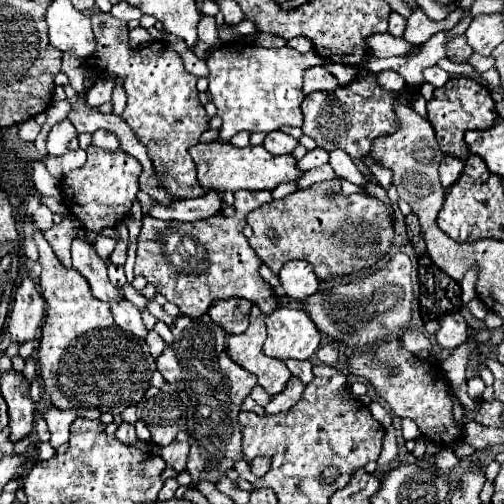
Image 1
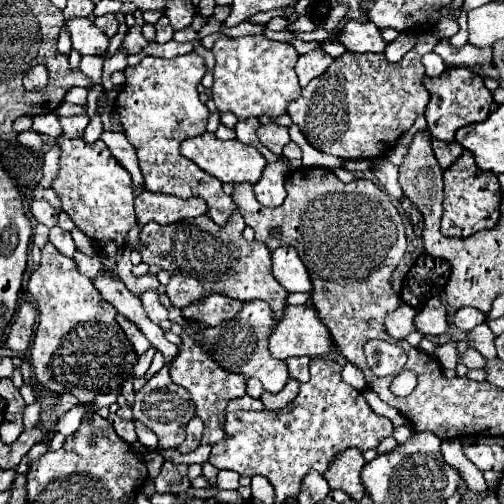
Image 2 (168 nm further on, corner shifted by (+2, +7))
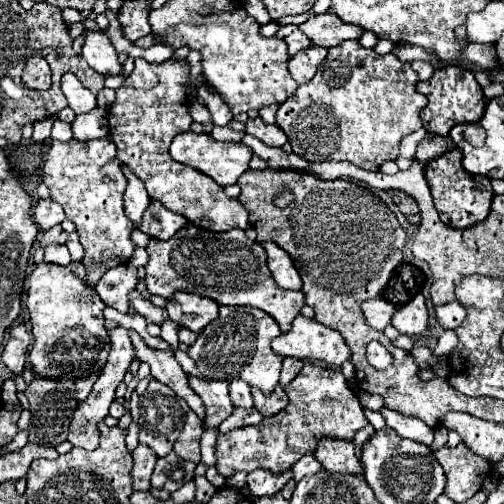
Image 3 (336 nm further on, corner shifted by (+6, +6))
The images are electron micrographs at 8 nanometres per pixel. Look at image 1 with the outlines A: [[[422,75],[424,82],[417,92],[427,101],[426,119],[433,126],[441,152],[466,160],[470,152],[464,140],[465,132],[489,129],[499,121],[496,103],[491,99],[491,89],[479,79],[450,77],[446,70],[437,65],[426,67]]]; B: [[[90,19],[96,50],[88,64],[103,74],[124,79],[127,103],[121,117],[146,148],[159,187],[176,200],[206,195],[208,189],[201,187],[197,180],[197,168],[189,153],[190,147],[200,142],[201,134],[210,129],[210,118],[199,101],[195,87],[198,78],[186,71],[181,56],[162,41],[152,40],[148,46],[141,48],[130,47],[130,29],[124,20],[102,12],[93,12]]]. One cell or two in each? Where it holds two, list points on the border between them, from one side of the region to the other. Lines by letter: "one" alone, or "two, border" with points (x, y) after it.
A: two, border (450, 77), (439, 87), (426, 81), (424, 82)
B: one

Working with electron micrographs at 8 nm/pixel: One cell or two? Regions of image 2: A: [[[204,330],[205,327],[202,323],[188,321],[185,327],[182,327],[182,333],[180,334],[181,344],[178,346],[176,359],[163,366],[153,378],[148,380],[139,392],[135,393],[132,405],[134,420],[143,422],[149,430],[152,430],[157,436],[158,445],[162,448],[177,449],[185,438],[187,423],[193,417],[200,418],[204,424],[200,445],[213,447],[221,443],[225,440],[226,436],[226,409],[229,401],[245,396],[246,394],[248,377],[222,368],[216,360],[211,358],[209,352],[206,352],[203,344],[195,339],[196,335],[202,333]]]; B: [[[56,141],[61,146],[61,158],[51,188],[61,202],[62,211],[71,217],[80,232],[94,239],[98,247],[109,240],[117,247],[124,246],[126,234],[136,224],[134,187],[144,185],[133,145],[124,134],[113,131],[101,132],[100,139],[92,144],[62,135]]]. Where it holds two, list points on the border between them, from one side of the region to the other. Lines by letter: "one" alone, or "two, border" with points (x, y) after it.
A: two, border (166, 365), (170, 377), (188, 392), (194, 404), (195, 416)
B: two, border (100, 138), (110, 153), (130, 175), (133, 187)

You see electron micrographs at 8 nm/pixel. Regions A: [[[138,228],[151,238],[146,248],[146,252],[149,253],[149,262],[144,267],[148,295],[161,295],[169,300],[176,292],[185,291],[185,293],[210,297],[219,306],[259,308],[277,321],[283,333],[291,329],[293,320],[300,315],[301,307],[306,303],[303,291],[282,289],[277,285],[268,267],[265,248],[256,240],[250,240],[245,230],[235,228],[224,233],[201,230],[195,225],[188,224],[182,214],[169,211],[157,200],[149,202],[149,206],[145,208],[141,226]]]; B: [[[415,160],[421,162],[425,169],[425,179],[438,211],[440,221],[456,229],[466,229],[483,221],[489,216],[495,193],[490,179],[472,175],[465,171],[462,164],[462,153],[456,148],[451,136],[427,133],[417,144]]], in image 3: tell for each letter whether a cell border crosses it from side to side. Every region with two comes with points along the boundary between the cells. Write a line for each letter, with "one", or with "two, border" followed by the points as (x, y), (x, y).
A: two, border (187, 224), (182, 226), (168, 239), (159, 240), (151, 238)
B: two, border (455, 148), (445, 150), (439, 156), (423, 165)

